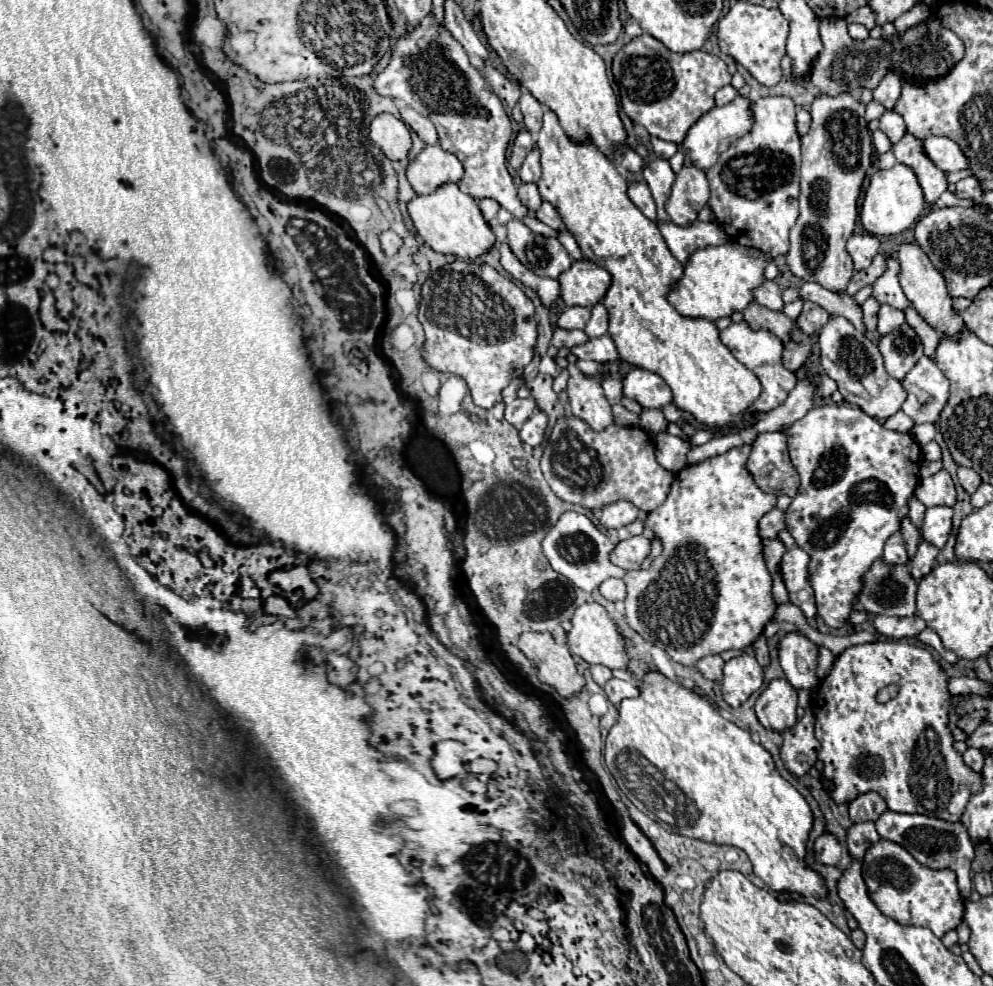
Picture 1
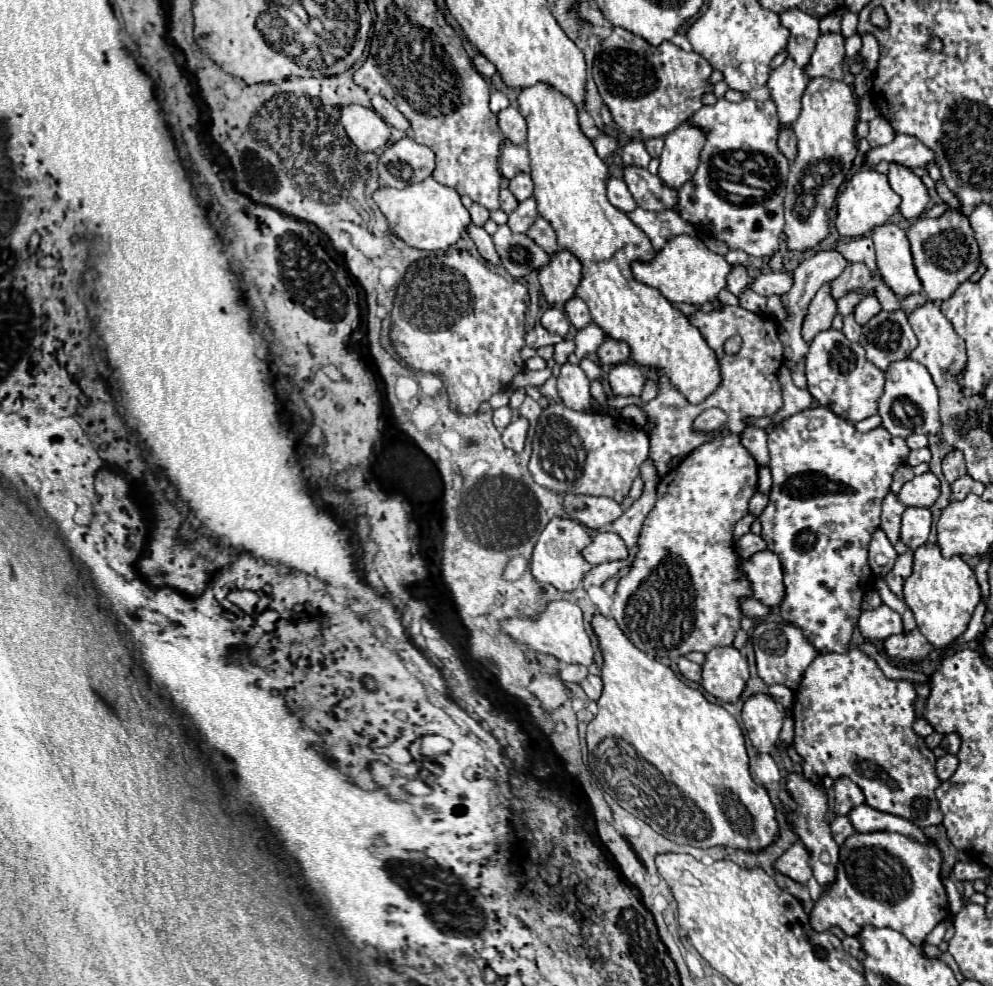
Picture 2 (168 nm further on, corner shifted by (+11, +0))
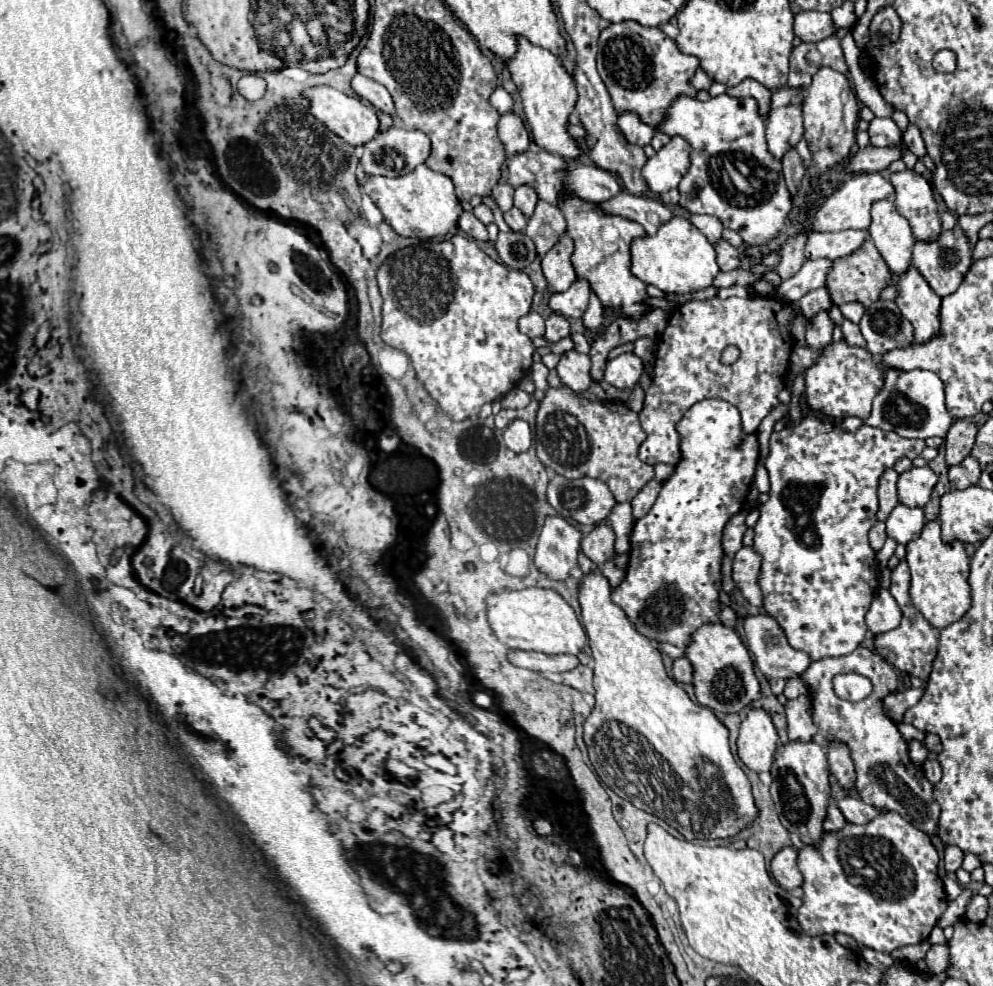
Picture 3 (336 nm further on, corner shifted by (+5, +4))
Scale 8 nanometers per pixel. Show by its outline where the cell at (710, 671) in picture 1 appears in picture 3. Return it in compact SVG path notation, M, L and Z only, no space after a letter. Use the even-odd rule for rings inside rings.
M677 658L673 662L673 678L681 684L687 684L693 680L693 664L687 658Z

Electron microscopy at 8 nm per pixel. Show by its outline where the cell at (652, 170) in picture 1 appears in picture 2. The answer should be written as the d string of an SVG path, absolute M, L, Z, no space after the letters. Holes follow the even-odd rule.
M631 140L631 142L627 142L621 148L621 158L623 158L625 164L635 164L635 166L643 166L643 168L647 168L647 164L651 160L649 152L645 150L643 140Z

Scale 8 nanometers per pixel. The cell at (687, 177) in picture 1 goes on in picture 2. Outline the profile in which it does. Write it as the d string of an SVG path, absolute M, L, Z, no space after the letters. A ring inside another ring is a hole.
M623 166L623 180L637 206L643 210L661 212L677 206L677 190L663 186L661 180L647 168Z

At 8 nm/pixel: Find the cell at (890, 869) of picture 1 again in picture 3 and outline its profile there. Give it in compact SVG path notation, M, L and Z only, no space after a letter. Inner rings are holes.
M881 812L875 820L863 826L847 824L839 832L825 832L823 844L817 848L803 846L799 850L799 870L805 878L799 924L809 936L843 932L853 936L861 946L887 954L907 944L919 944L929 938L949 902L937 868L939 854L931 844L931 838L897 812Z

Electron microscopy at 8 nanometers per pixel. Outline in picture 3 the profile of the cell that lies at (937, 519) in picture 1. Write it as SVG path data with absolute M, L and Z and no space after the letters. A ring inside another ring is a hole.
M899 504L885 524L889 538L897 540L899 544L909 544L921 534L925 526L925 514L923 508L909 508L905 504Z

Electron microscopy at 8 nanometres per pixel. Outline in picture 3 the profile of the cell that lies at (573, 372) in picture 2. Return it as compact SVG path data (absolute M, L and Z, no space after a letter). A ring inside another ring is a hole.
M569 350L561 356L559 364L557 364L557 372L559 372L559 378L561 382L571 388L573 392L581 392L581 390L587 390L593 380L589 376L589 368L591 368L591 362L589 362L589 356L577 352L577 350Z

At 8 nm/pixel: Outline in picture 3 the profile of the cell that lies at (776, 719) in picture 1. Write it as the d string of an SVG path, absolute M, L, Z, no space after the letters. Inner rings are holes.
M751 710L741 722L737 750L739 758L755 772L769 770L779 748L779 732L767 710Z

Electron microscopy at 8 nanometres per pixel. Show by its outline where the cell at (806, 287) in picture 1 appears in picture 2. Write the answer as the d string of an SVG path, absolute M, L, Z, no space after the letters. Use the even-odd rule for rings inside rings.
M771 272L771 274L761 274L757 278L753 278L753 284L749 284L749 288L761 296L785 296L789 292L793 284L791 274L787 272Z

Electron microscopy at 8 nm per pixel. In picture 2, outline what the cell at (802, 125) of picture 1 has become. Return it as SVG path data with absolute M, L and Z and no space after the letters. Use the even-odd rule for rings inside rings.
M785 128L785 130L779 134L777 146L779 146L779 152L781 152L789 162L795 160L795 156L797 156L797 138L795 138L795 134L793 134L791 128Z

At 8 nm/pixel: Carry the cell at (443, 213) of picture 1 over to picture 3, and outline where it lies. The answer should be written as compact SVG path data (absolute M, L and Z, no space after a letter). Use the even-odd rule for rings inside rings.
M425 164L415 168L415 172L399 178L369 176L369 182L363 186L363 190L371 198L375 198L379 210L383 212L385 222L393 226L393 230L399 236L407 236L407 238L419 238L419 240L443 238L457 228L459 216L463 214L451 178L429 170Z

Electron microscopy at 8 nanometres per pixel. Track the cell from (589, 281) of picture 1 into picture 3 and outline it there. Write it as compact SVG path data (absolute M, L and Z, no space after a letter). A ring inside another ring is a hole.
M563 234L561 240L541 260L543 274L555 292L567 292L569 286L577 280L571 264L571 254L573 254L573 240L567 234Z

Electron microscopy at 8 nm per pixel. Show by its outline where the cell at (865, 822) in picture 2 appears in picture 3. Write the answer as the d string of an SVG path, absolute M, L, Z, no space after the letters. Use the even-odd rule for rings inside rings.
M845 796L839 800L839 808L843 812L843 816L851 822L851 824L867 824L871 822L879 810L875 806L865 804L861 798L857 796Z

